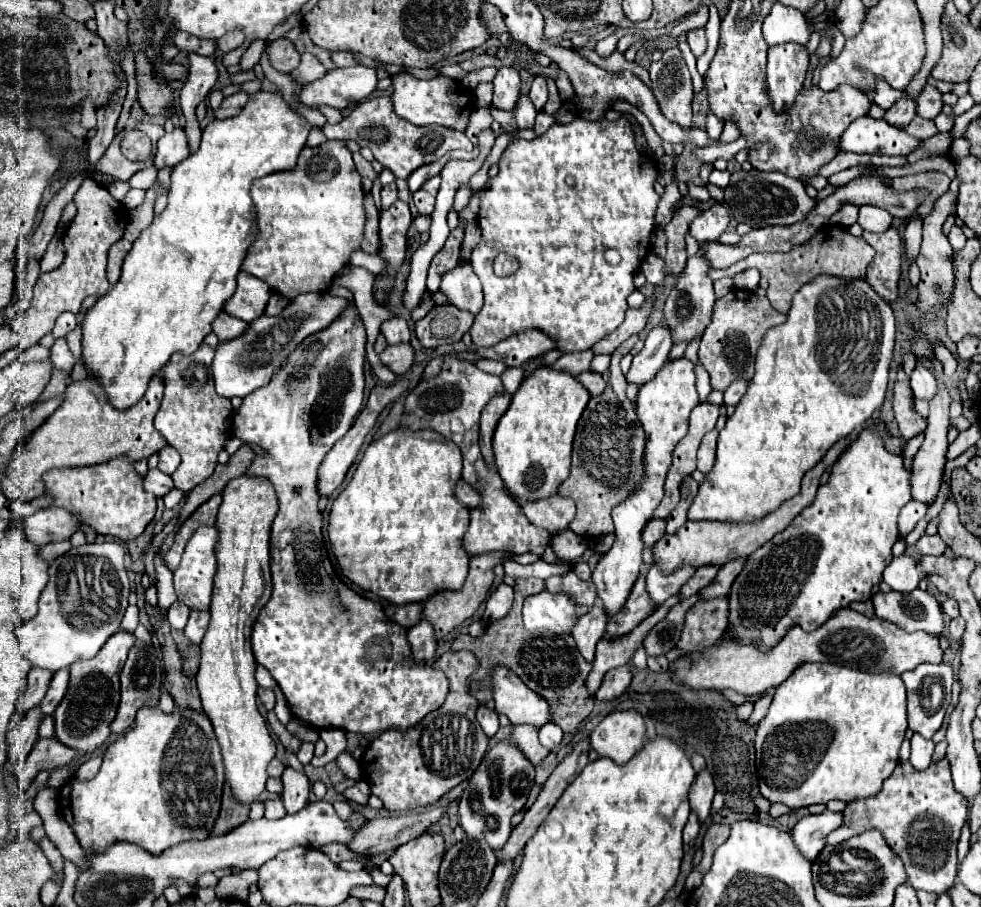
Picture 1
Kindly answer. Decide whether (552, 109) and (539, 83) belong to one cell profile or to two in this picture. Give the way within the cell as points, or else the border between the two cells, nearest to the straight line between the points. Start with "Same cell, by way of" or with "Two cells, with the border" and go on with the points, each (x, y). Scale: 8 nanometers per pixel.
Two cells, with the border (543, 111), (543, 107), (547, 103), (549, 97), (545, 76)

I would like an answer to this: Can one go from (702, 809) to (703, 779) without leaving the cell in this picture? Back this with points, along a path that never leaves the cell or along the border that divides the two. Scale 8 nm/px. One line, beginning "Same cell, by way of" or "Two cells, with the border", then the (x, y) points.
Same cell, by way of (700, 794)

